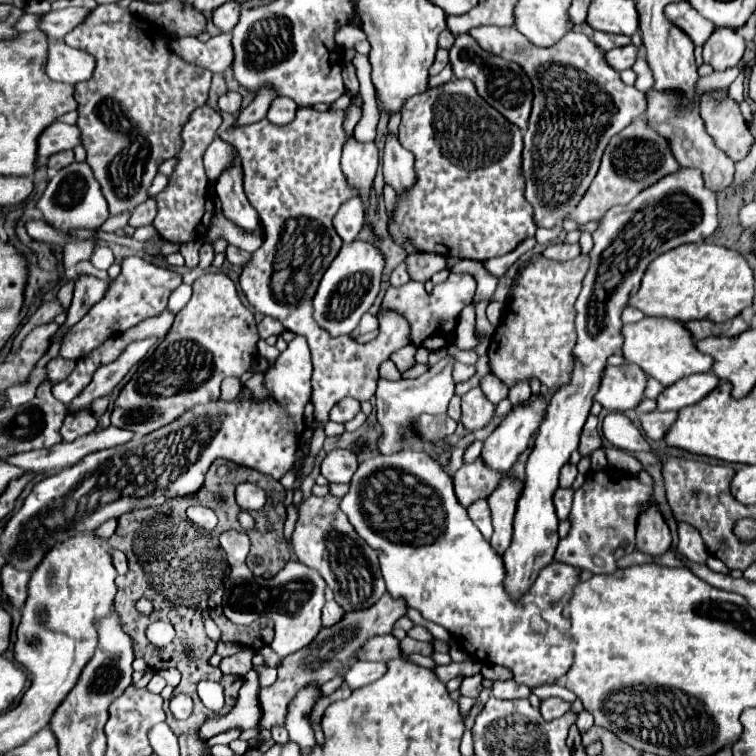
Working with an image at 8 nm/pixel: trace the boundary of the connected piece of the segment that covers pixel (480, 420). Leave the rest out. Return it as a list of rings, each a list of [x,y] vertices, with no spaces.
[[[472,388],[462,396],[462,422],[468,430],[478,430],[492,420],[494,404],[490,404],[480,388]]]

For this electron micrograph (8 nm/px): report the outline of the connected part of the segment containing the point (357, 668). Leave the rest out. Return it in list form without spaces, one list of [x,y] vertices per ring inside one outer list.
[[[356,662],[350,672],[346,674],[346,684],[354,690],[360,686],[366,686],[370,682],[376,682],[386,674],[386,664],[384,662]]]

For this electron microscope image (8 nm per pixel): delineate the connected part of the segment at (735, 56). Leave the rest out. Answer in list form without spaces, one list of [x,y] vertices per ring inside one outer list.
[[[716,28],[704,44],[704,62],[714,70],[726,70],[740,62],[746,48],[746,40],[736,34],[734,28]]]

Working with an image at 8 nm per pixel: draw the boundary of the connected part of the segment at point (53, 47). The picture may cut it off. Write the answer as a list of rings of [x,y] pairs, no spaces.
[[[64,40],[48,44],[46,74],[56,82],[76,84],[88,80],[94,70],[94,58],[88,52],[70,48]]]

